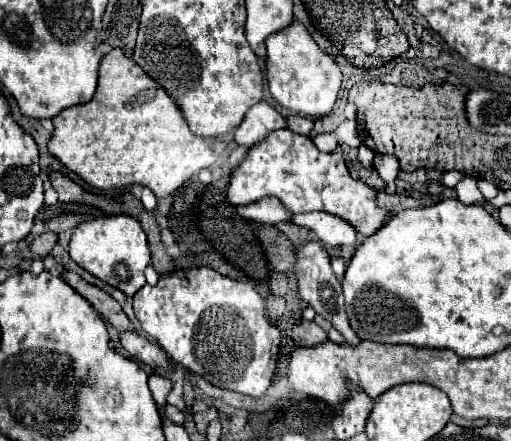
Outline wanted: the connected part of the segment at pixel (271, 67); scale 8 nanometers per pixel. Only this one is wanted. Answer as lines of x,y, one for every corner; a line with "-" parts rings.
295,18
285,30
271,34
265,40
265,46
267,46
265,72
271,96
285,110
291,110
301,116
329,114
341,88
341,70
337,62
317,46
317,42
307,32
305,24

